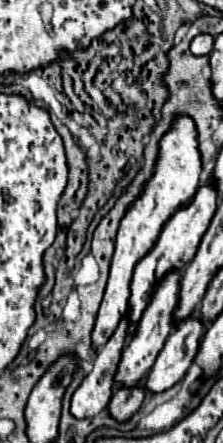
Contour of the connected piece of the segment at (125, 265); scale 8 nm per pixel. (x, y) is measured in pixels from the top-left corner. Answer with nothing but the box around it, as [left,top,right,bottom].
[92,116,202,350]

